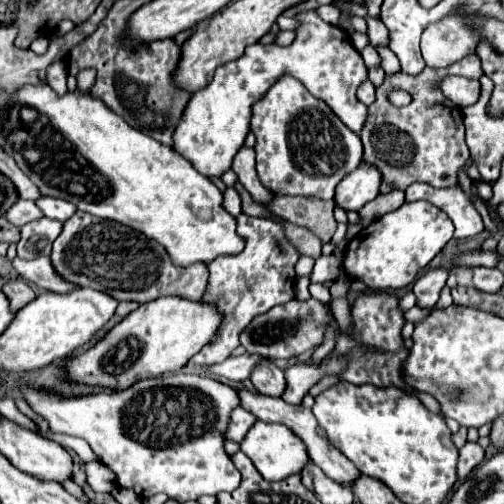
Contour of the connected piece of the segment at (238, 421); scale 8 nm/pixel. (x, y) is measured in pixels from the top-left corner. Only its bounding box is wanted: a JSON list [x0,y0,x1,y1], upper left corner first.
[226,406,256,442]

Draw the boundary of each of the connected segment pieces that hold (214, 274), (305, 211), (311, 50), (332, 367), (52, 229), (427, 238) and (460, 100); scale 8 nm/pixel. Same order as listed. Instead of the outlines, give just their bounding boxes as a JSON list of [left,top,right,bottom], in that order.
[[192,214,298,366],[268,196,338,244],[172,10,366,178],[282,360,346,404],[18,218,62,260],[344,202,454,290],[440,76,480,108]]

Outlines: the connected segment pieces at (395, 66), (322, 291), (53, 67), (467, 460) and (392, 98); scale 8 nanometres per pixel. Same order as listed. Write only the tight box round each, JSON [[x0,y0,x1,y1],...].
[[376,46,400,74],[309,283,331,302],[47,60,67,95],[458,442,484,480],[388,88,412,106]]

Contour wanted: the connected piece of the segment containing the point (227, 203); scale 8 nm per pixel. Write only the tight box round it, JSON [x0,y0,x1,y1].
[224,188,242,216]

